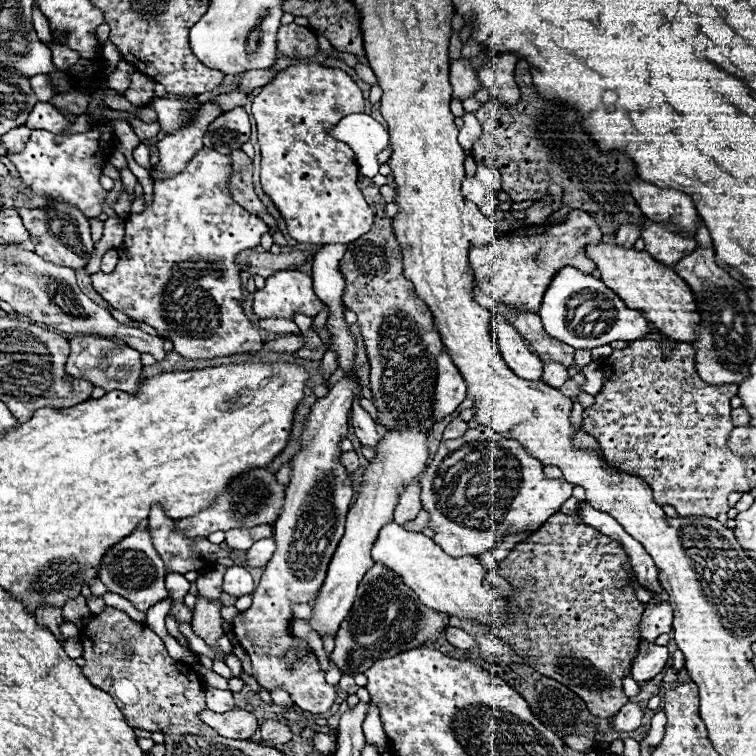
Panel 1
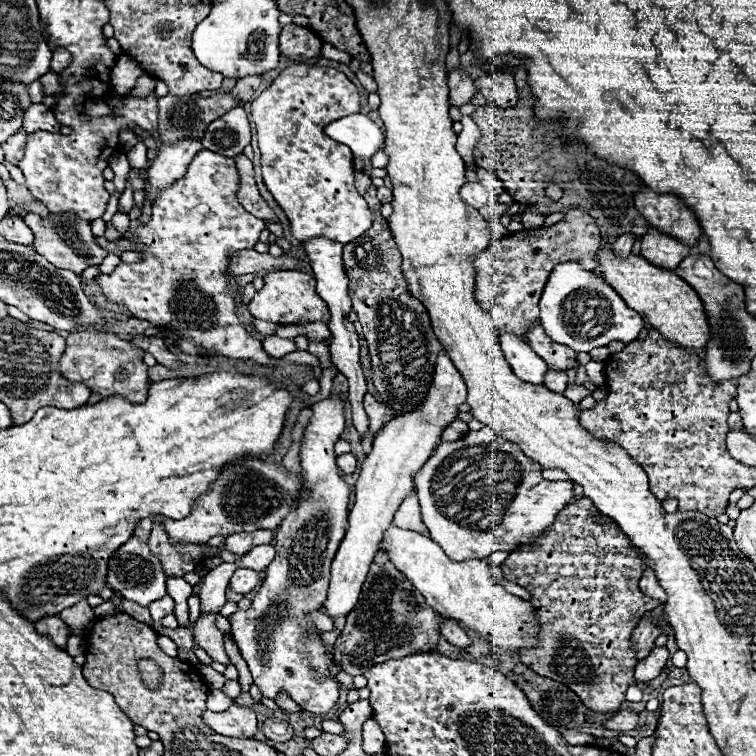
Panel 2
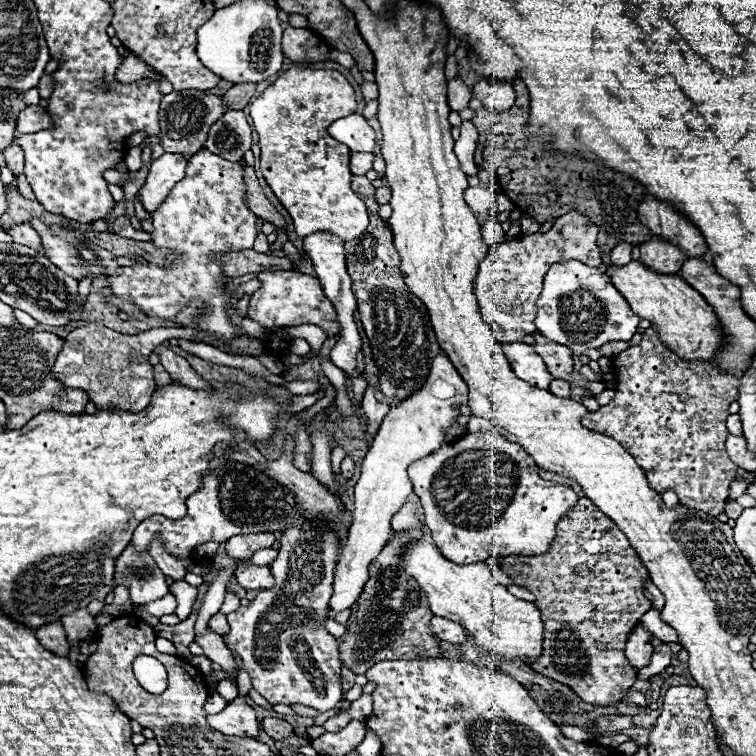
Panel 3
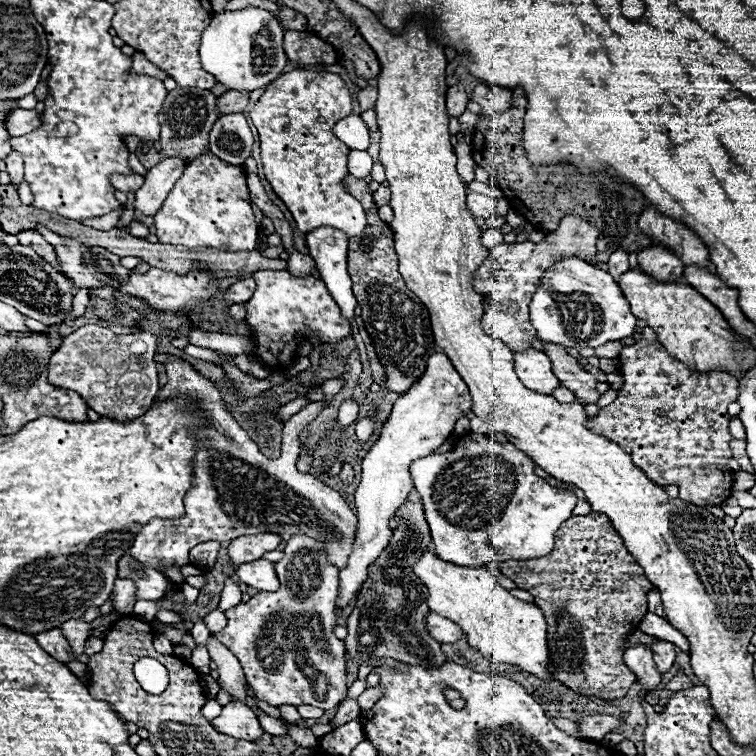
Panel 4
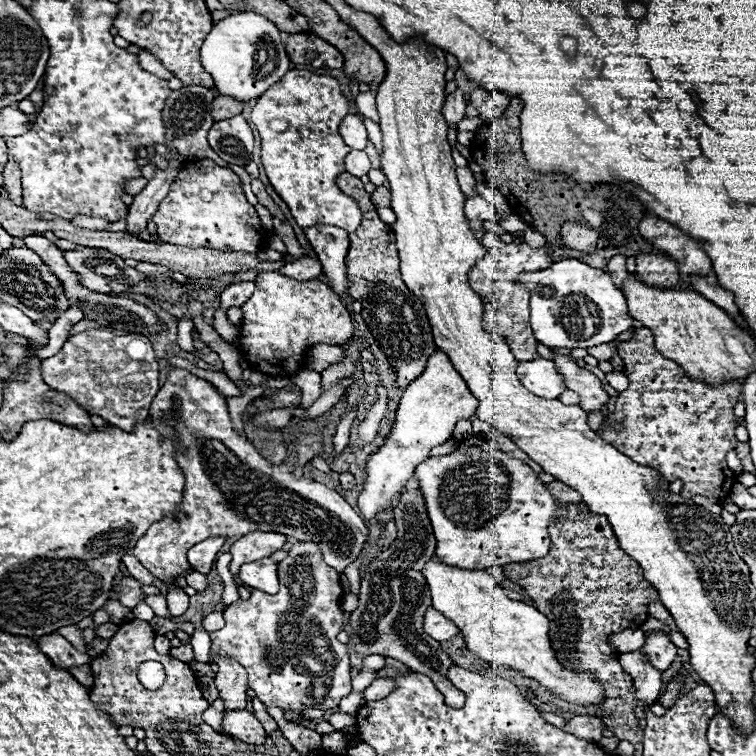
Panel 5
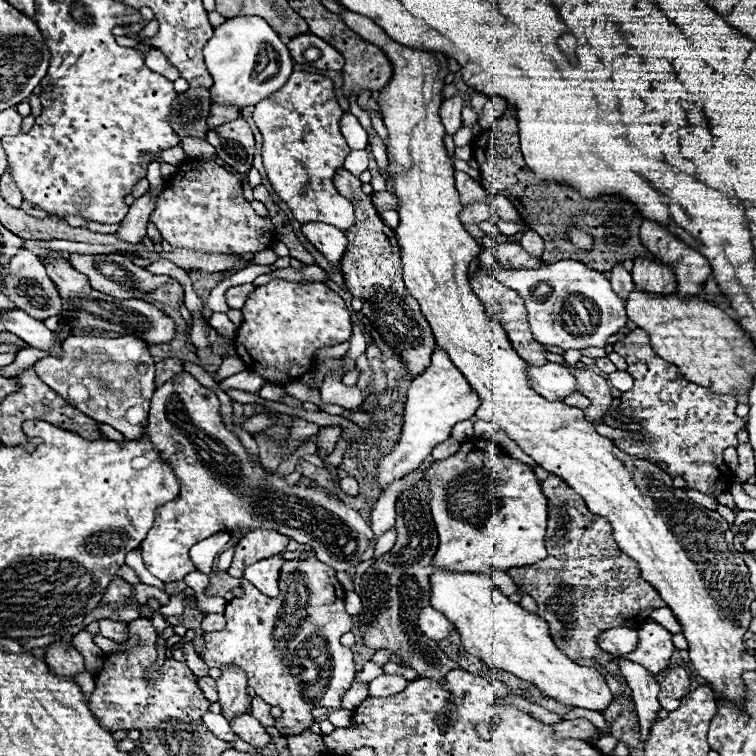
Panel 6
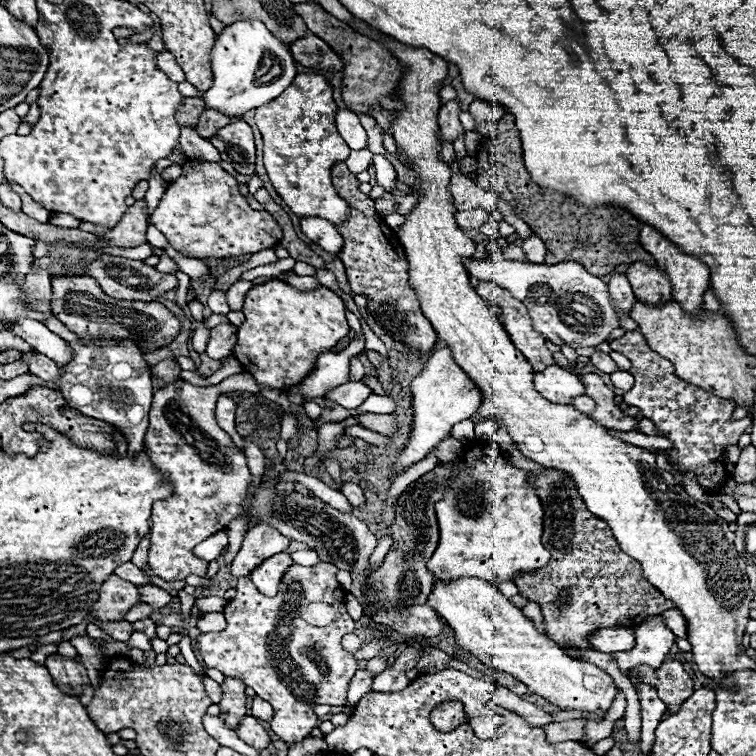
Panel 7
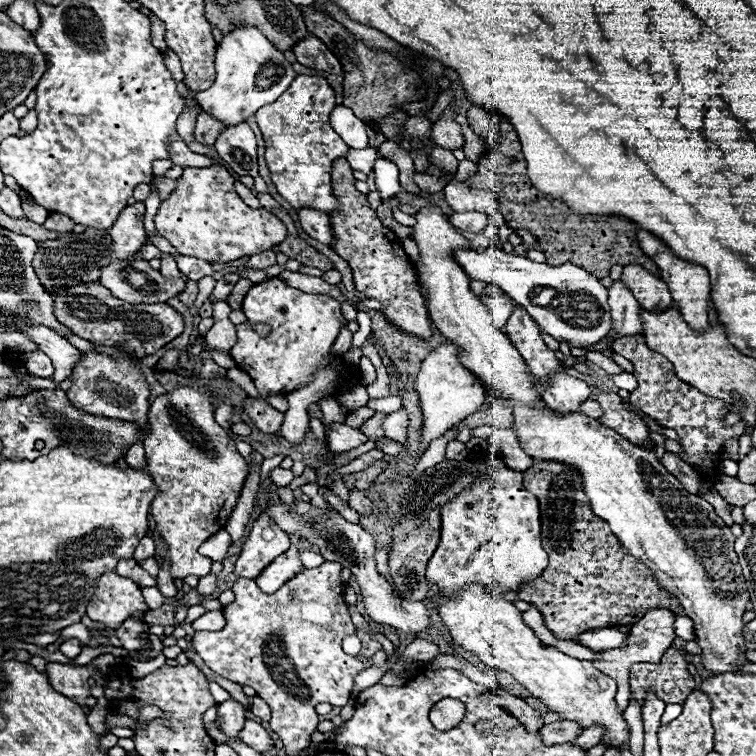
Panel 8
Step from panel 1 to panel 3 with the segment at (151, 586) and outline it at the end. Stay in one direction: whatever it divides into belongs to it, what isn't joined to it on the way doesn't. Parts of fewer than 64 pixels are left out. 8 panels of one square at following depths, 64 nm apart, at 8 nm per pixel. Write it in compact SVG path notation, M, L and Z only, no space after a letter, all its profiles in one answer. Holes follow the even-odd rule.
M128 544L116 558L114 582L128 588L132 604L148 604L168 594L168 582L148 552L136 552Z

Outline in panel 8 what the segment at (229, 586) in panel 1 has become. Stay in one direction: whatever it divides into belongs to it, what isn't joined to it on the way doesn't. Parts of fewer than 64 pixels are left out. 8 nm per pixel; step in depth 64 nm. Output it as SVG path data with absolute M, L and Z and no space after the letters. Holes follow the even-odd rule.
M290 536L290 540L292 540L290 550L286 550L276 560L272 560L268 564L268 568L264 568L260 572L260 576L256 578L258 588L262 592L266 592L266 594L274 594L280 588L280 584L286 584L288 582L288 576L294 576L302 568L300 560L298 560L298 552L300 552L298 550L298 544L302 540L298 536Z

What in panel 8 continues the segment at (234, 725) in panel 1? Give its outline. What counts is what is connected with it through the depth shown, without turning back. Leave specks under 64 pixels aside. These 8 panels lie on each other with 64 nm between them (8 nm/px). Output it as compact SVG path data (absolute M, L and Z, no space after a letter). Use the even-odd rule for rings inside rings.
M246 720L244 722L244 728L240 730L240 740L246 742L248 746L252 746L258 752L268 752L274 746L274 742L268 736L268 732L254 720Z

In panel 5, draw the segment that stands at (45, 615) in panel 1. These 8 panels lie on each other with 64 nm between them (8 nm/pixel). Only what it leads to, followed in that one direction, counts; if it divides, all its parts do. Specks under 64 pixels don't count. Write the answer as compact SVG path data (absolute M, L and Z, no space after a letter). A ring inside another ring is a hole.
M56 632L40 636L38 646L46 656L50 656L50 660L58 668L64 668L64 670L70 670L72 666L82 666L82 664L90 662L88 654L80 654L78 650L74 650L74 646Z

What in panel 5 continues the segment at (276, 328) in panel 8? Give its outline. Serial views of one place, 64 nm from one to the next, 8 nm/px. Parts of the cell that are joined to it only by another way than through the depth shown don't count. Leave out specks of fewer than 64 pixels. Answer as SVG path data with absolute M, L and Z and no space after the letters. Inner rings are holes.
M260 272L252 298L242 304L244 322L240 354L258 372L292 376L300 370L304 354L316 344L344 344L352 338L352 318L342 300L320 280L292 280L280 272Z

